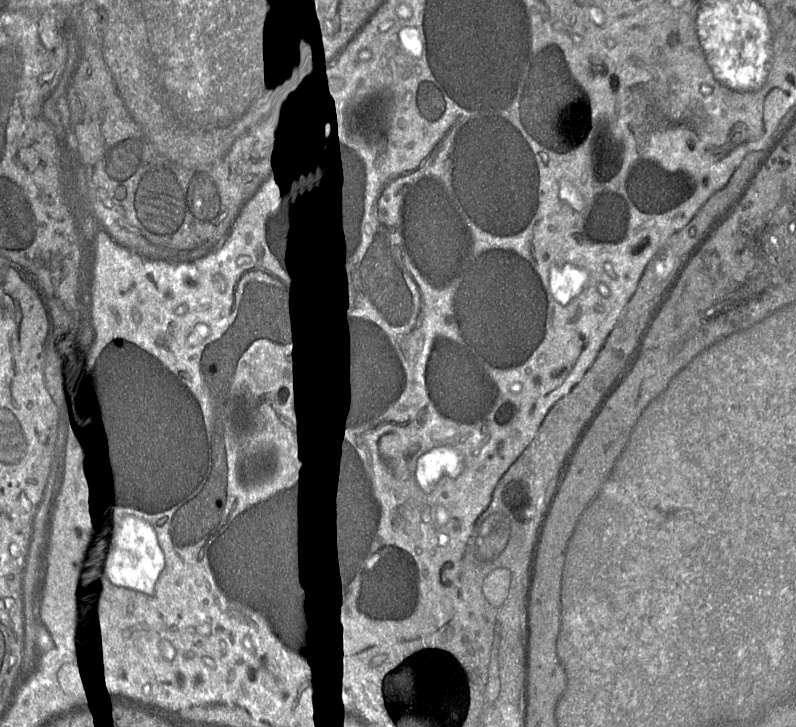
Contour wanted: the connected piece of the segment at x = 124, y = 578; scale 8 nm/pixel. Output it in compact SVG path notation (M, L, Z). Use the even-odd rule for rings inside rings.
M143 519L129 520L122 527L117 551L104 567L104 579L111 587L109 590L114 592L136 591L152 595L164 566L164 554L152 525ZM122 585L133 587L121 588Z

